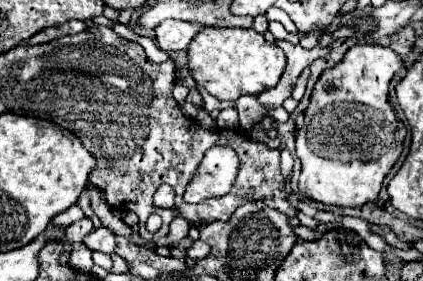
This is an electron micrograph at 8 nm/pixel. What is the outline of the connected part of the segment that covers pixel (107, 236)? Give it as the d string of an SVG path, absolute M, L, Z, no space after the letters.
M98 227L96 231L88 233L84 237L84 245L90 249L90 251L100 251L100 253L106 253L106 255L112 255L114 253L114 233L106 227Z

